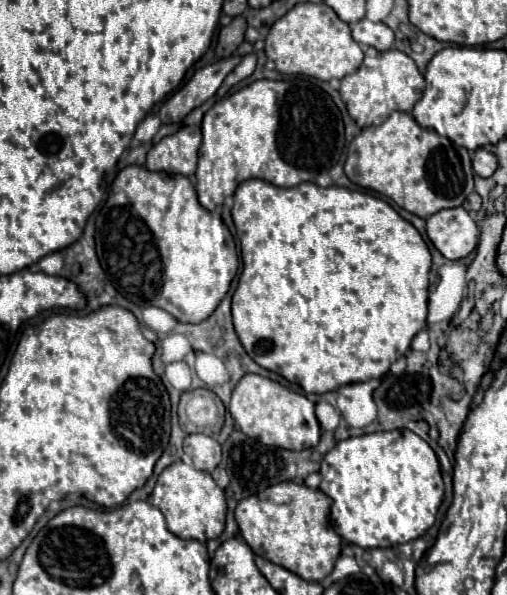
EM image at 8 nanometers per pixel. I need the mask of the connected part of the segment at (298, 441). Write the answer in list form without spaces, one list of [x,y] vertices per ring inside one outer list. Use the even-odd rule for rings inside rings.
[[[245,375],[237,383],[229,403],[229,413],[247,437],[269,447],[303,451],[317,447],[321,437],[321,427],[315,417],[313,403],[305,395],[289,391],[283,385],[261,375]]]

